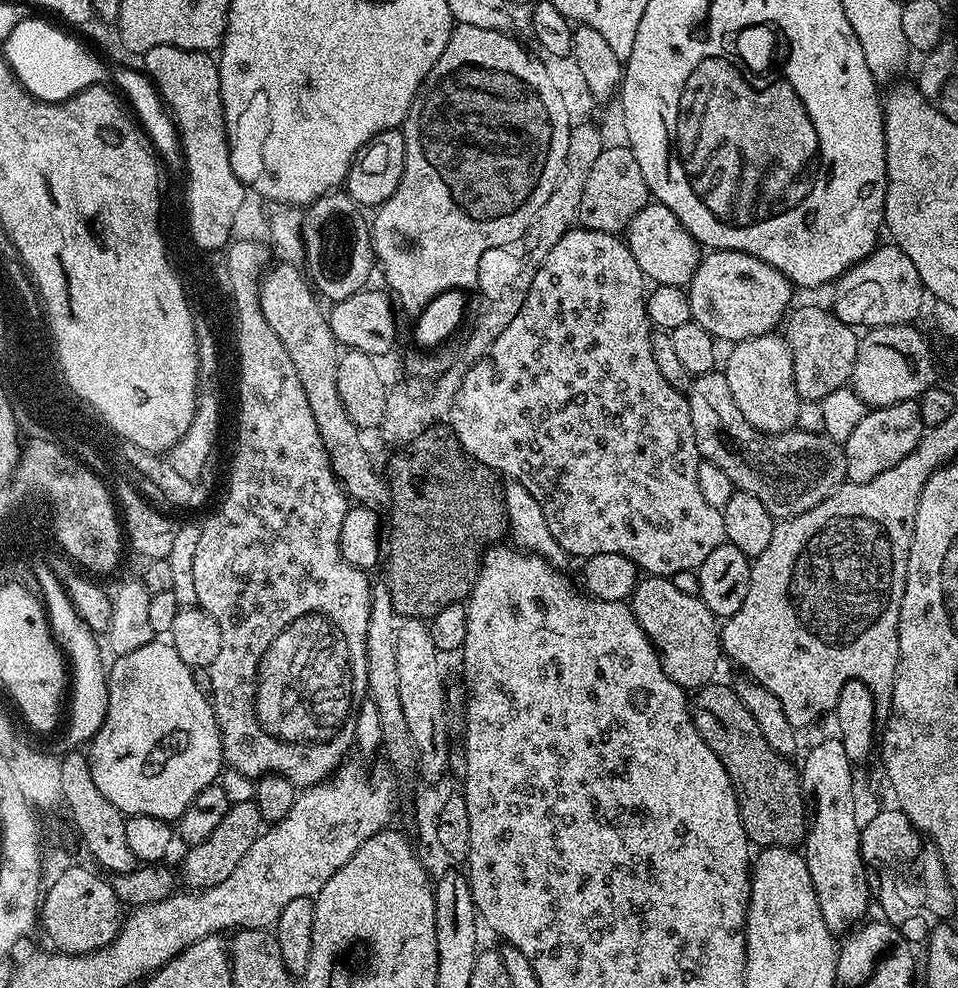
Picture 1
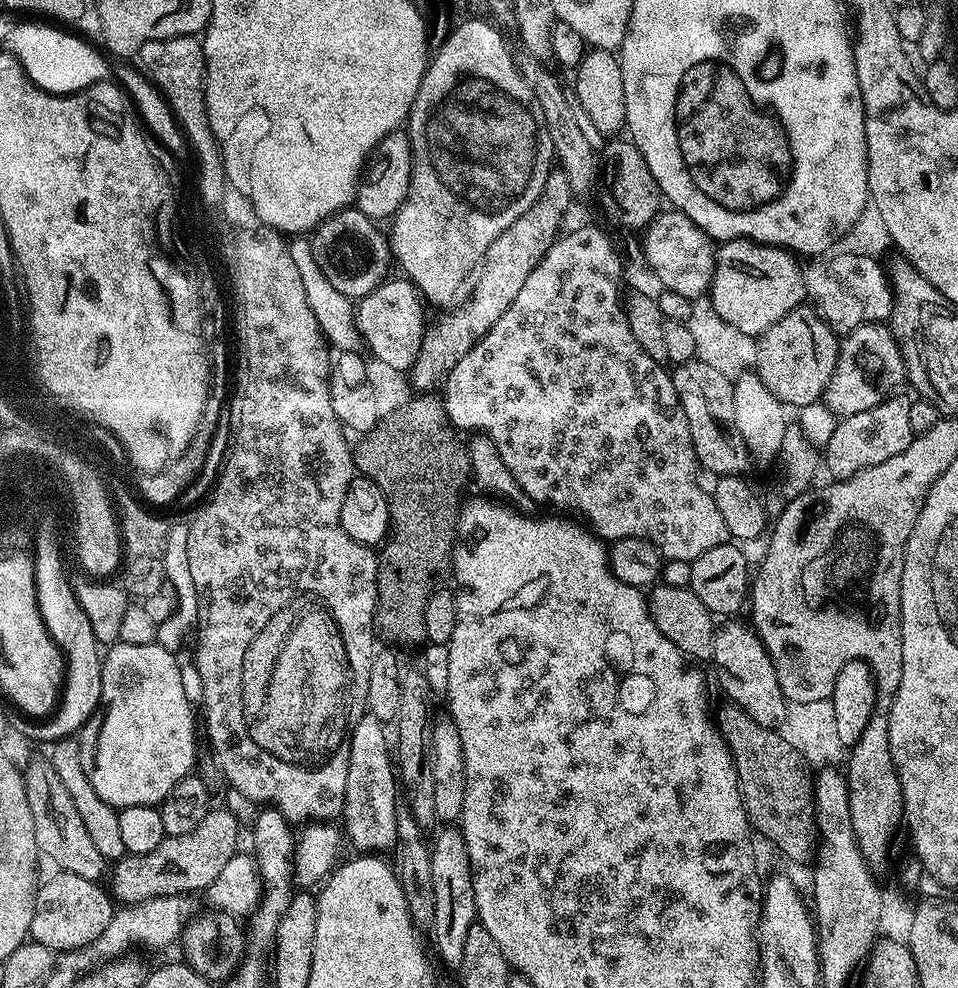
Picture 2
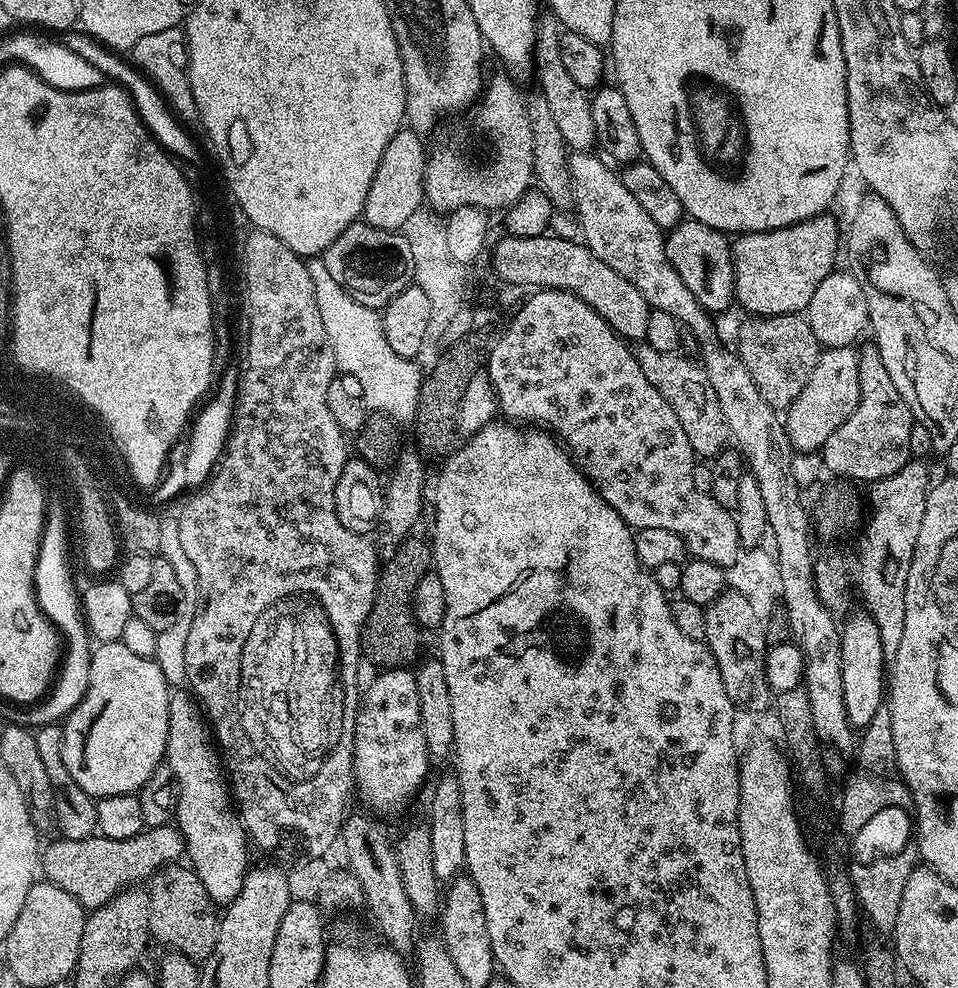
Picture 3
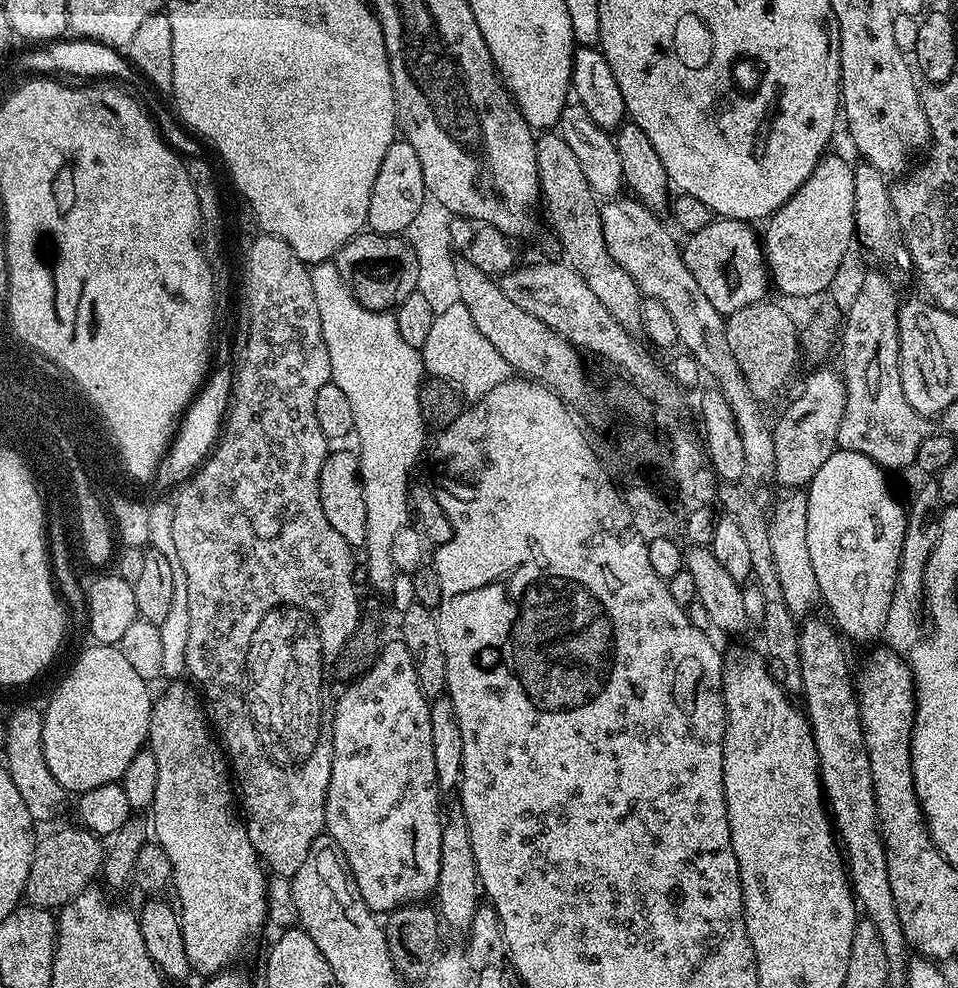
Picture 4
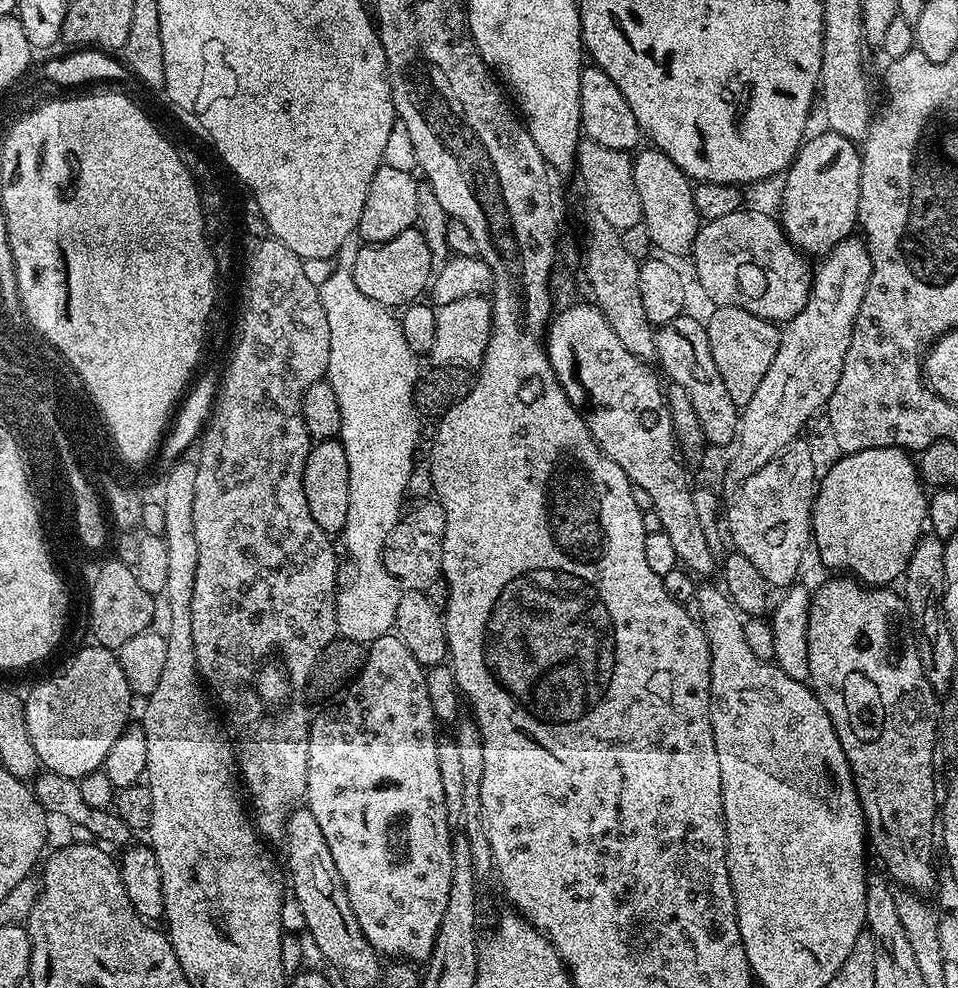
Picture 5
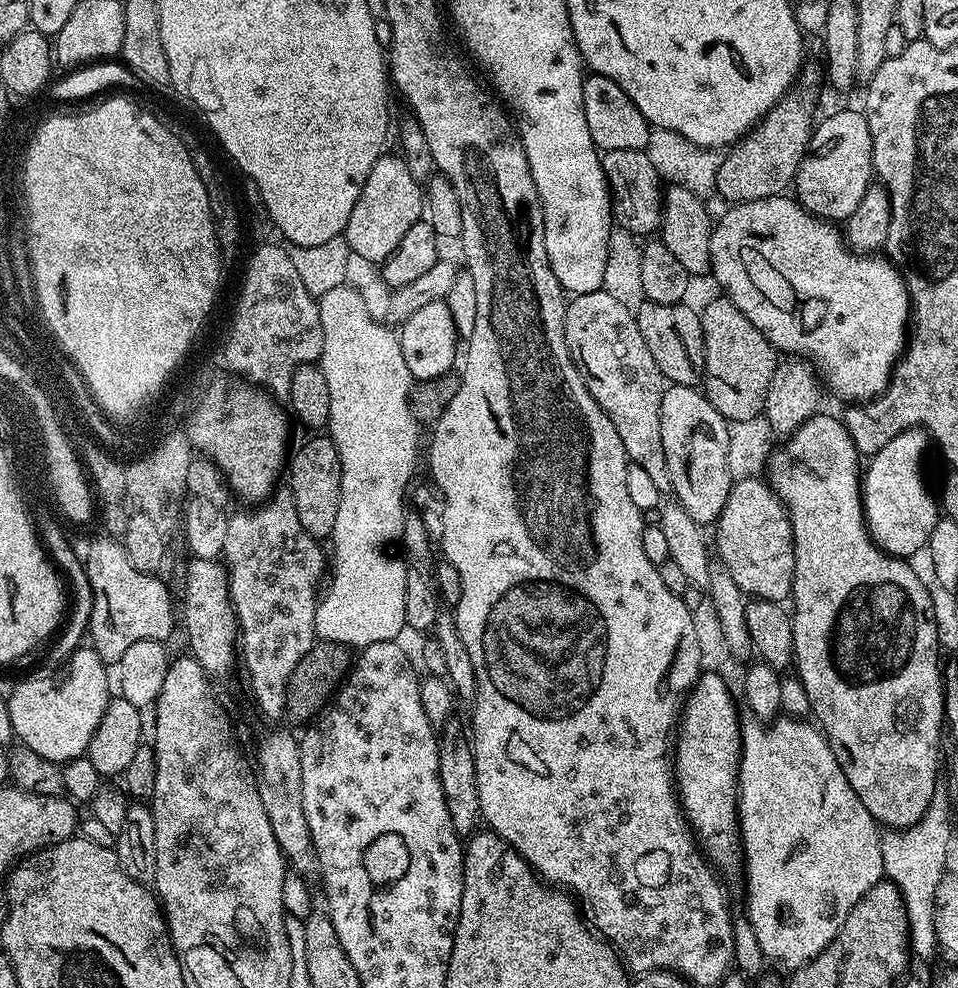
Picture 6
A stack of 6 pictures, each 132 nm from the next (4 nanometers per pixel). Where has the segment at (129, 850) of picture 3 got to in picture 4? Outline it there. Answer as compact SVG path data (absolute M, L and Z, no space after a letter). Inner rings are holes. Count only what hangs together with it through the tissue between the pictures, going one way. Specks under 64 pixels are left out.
M60 828L49 836L40 836L36 841L36 854L32 857L30 874L26 878L23 899L31 907L59 910L69 904L79 892L101 875L104 866L105 845L87 828Z

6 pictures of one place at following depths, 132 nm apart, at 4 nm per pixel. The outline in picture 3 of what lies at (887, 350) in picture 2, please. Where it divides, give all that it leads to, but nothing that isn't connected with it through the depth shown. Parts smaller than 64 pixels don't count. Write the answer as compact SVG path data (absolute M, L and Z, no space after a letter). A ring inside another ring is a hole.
M855 347L824 348L820 354L810 382L802 388L802 394L786 410L786 427L788 440L797 453L815 452L823 449L826 438L854 414L860 401L860 383L858 382L858 362L860 353Z

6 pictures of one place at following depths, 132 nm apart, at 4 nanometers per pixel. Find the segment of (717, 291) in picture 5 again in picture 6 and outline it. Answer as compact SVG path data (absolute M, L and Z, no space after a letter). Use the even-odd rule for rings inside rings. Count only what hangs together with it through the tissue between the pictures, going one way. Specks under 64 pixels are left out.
M781 194L745 204L733 204L727 210L729 212L721 220L719 217L715 221L710 238L710 258L712 259L710 276L720 283L720 288L724 291L721 293L734 306L738 306L738 310L742 310L742 314L746 314L746 318L750 318L750 322L758 326L758 330L762 330L762 334L772 343L777 353L807 360L816 369L827 391L829 388L834 395L841 396L844 402L867 402L875 396L880 396L886 390L888 379L892 376L893 368L896 367L896 361L900 359L900 354L906 347L906 337L910 331L908 288L904 284L900 269L883 255L861 254L853 250L845 233L841 229L839 232L836 229L839 227L833 221L823 220L820 216L815 216L813 212L807 212L799 200L791 195Z

